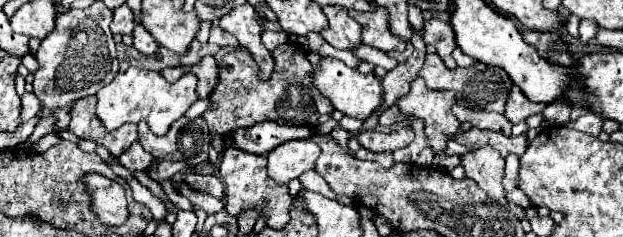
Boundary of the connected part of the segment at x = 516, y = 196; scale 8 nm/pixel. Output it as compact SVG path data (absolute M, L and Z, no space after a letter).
M513 189L513 191L509 191L509 193L507 193L507 201L509 201L509 203L515 203L515 205L519 205L519 207L523 207L523 209L531 207L531 201L529 201L529 197L527 197L523 191L519 191L519 189Z

